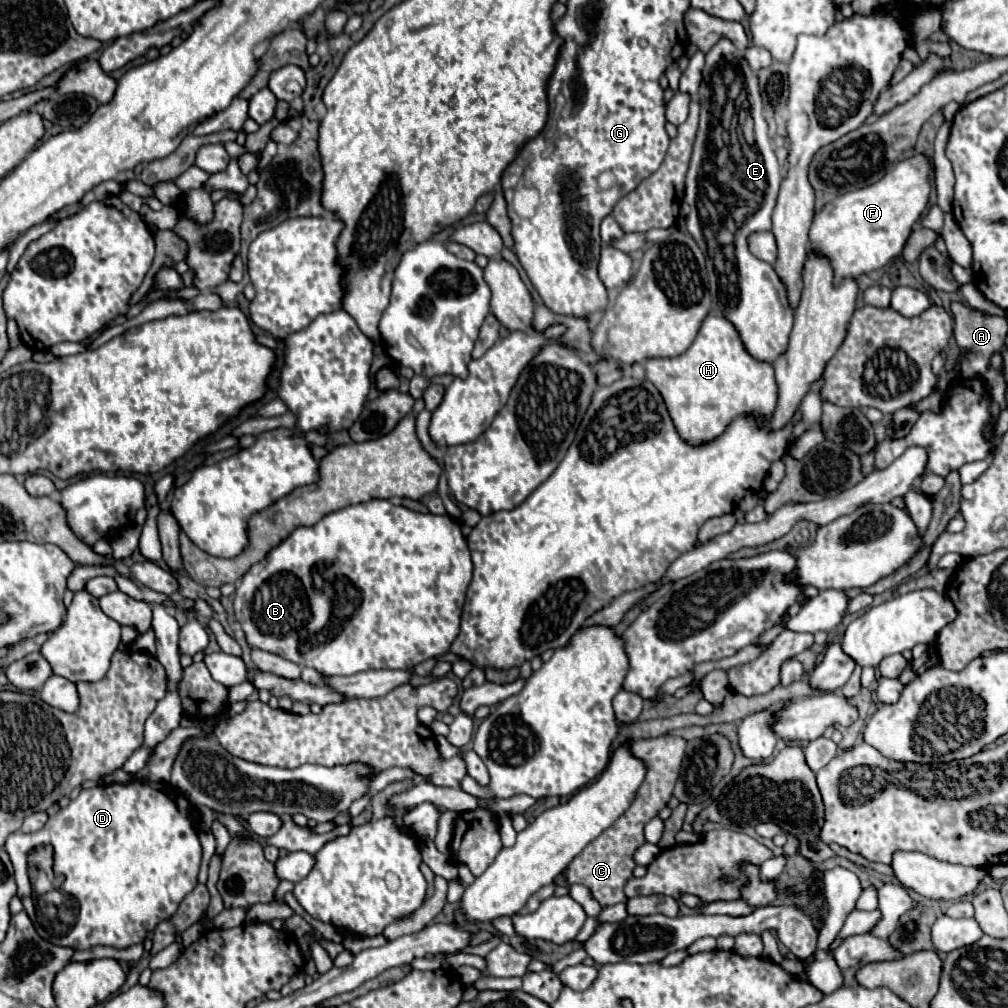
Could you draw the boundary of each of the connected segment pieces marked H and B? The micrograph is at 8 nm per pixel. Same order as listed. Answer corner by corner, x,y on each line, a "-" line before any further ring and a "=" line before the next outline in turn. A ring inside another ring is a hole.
708,316
700,328
696,340
684,354
674,356
674,358
648,358
644,362
644,368
646,368
646,378
662,394
676,430
690,444
702,444
702,442
714,440
716,436
720,436
726,430
726,426
738,414
752,414
756,418
766,420
766,418
770,418
770,414
776,408
778,386
774,380
772,364
752,358
748,354
748,350
744,348
738,330
724,316
=
370,500
362,504
348,506
344,510
324,516
316,526
296,528
280,546
276,546
262,562
254,564
248,574
240,580
240,586
234,594
234,612
240,622
246,642
250,648
266,650
286,660
296,662
298,666
312,666
324,676
352,676
362,670
410,670
416,664
446,654
460,632
460,614
464,608
464,596
472,580
472,558
466,544
466,538
460,534
460,524
450,516
434,516
412,512
404,506
392,504
388,500

